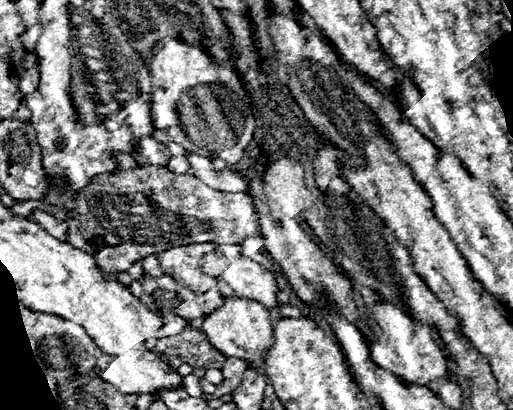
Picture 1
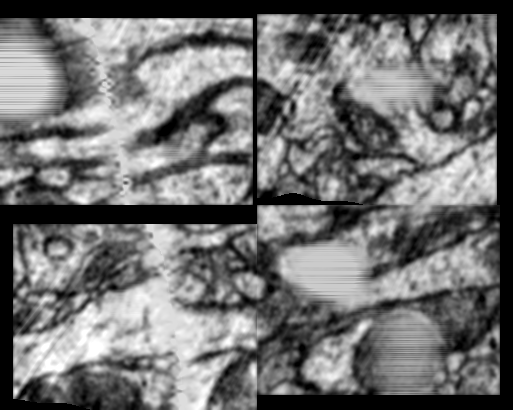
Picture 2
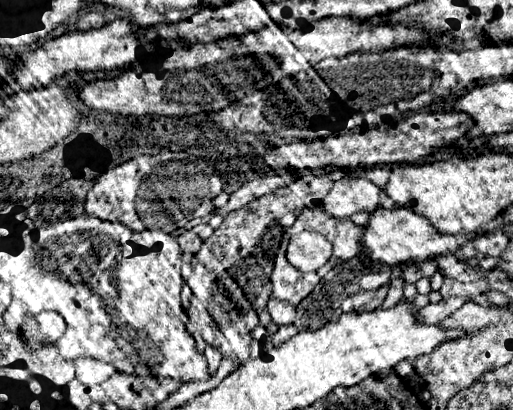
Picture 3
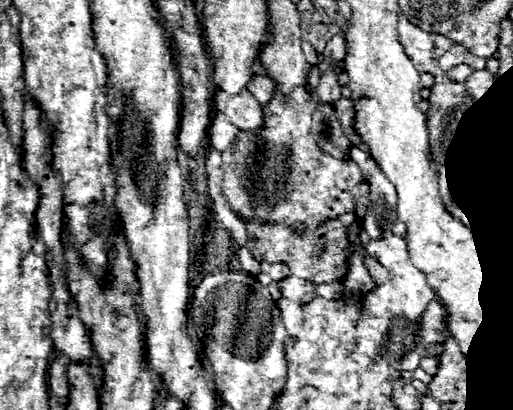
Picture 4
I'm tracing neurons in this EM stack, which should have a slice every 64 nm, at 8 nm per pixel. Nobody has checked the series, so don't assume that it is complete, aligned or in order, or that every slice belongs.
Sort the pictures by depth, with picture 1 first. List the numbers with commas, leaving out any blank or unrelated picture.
1, 3, 2, 4

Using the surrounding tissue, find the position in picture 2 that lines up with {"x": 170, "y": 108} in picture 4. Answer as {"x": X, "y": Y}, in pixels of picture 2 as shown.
{"x": 85, "y": 119}

